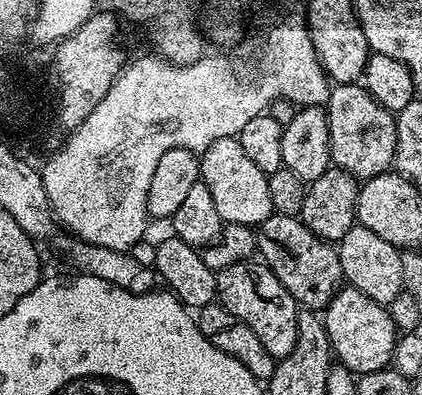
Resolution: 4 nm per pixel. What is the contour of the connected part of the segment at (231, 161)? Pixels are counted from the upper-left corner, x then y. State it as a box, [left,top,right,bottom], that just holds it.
[199,137,275,229]

